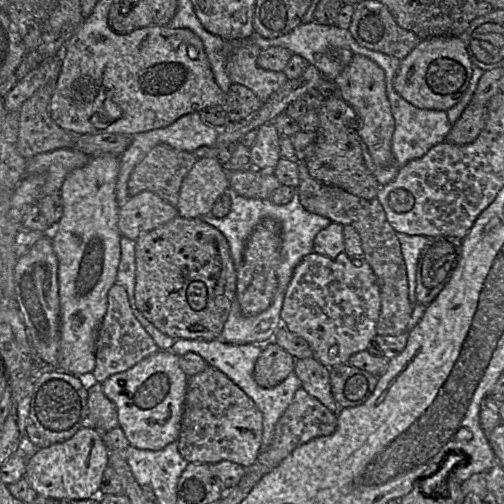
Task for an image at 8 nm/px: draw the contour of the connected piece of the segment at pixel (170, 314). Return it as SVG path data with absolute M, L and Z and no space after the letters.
M177 216L135 240L135 263L135 306L156 328L174 339L221 338L232 303L237 299L237 269L221 231L199 218Z

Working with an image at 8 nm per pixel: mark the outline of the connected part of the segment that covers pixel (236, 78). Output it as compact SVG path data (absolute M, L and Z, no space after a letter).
M250 37L228 40L232 51L226 59L225 71L232 84L240 84L250 89L263 102L276 92L288 78L283 72L260 68L257 58L262 49Z

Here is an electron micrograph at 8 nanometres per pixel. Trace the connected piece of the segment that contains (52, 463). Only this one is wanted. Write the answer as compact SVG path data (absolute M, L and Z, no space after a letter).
M83 426L69 439L39 448L34 455L27 457L24 478L39 496L55 499L97 497L104 471L109 465L109 452L100 431Z

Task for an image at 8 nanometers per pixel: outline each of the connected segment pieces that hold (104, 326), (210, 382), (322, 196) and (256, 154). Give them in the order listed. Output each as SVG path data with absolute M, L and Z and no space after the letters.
M114 283L107 295L107 311L101 322L96 341L96 364L92 374L102 383L110 376L124 372L147 356L157 352L159 347L133 314L126 289Z
M214 366L188 376L177 447L189 463L214 464L222 461L237 463L245 468L255 464L262 446L263 415L254 401L228 376Z
M296 161L299 182L295 189L304 209L342 226L352 226L361 238L364 258L374 272L380 287L381 309L376 324L377 335L393 336L407 331L414 307L409 301L407 270L397 232L389 224L382 205L377 198L366 200L341 188L317 181L309 174L304 161Z
M265 123L257 129L257 137L250 148L253 168L273 171L281 159L280 135L271 123Z

